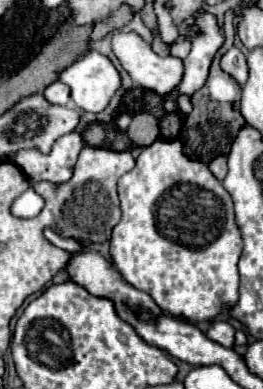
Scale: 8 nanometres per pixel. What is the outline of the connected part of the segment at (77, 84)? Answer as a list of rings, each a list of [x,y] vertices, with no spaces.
[[[92,50],[68,66],[60,78],[72,90],[72,102],[84,112],[102,112],[122,86],[120,74],[108,56]]]

